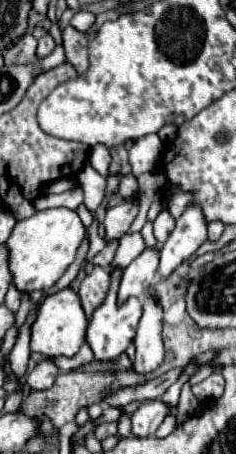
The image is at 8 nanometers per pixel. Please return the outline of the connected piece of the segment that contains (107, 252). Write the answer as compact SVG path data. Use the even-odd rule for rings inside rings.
M113 240L106 244L103 251L99 252L94 258L92 263L94 265L106 268L109 267L110 263L112 262L116 248L118 247L118 240Z

